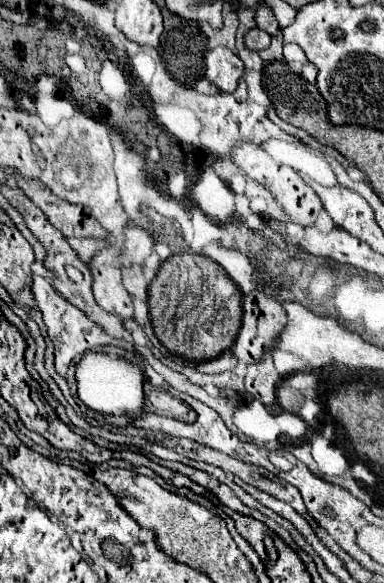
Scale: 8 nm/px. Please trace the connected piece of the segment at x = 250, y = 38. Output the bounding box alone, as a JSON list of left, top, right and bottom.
[245,29,271,51]

